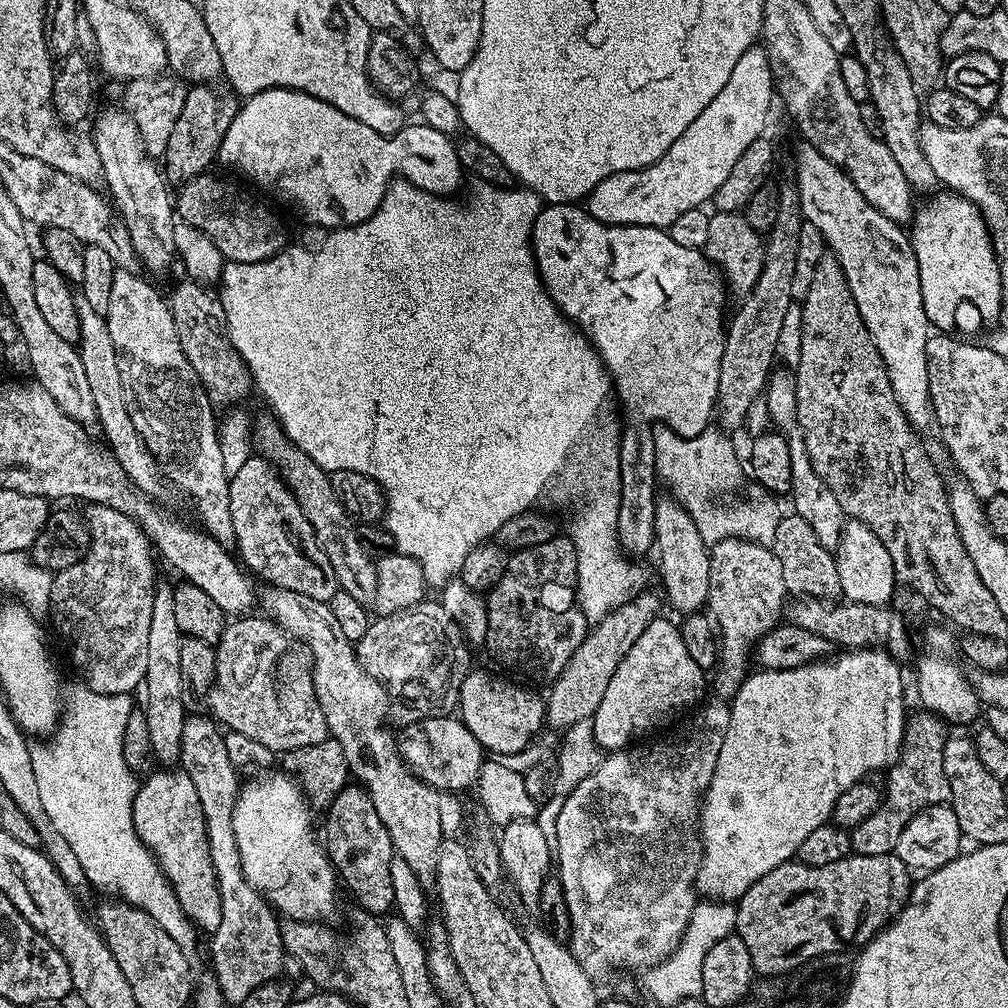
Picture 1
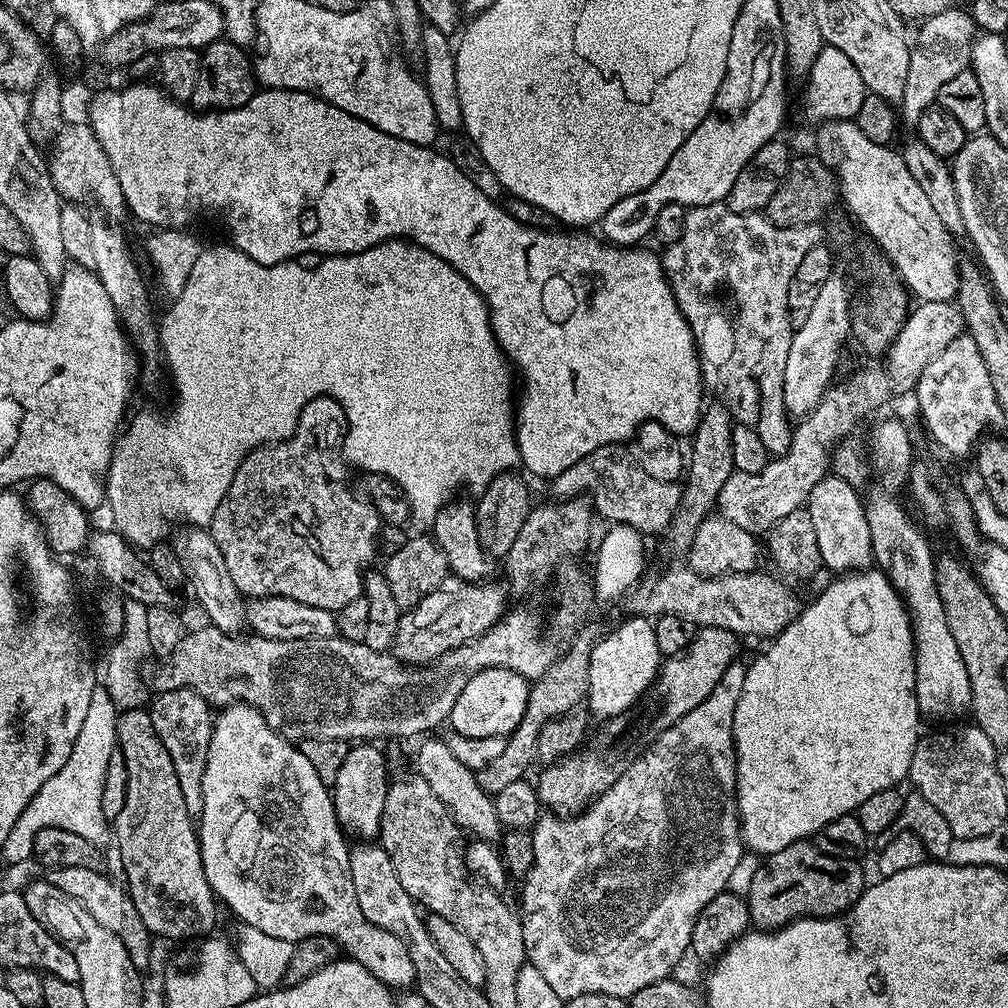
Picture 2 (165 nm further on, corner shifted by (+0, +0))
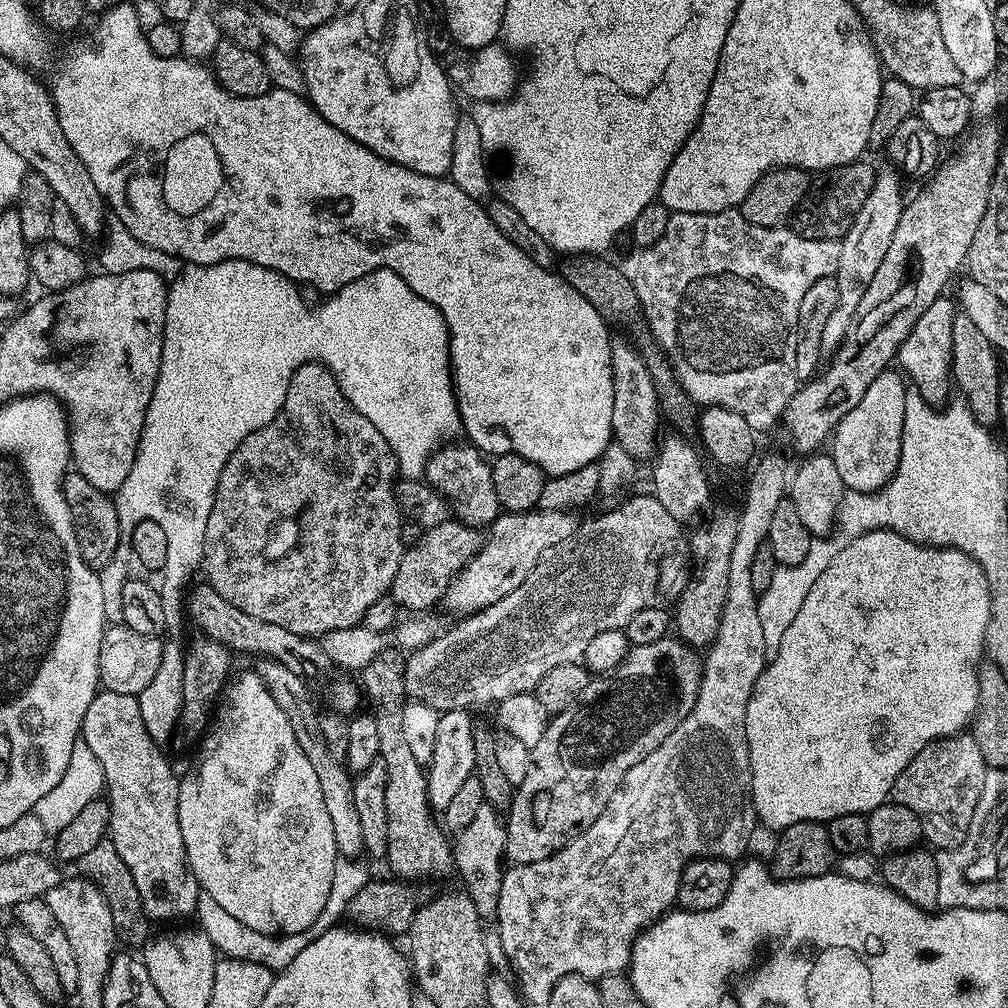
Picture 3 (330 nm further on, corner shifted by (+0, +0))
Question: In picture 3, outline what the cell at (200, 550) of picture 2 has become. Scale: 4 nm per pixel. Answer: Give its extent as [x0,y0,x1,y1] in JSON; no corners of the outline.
[256,659,364,857]

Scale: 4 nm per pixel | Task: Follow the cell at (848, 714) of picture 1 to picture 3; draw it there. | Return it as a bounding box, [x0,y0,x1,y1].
[746,528,990,830]

